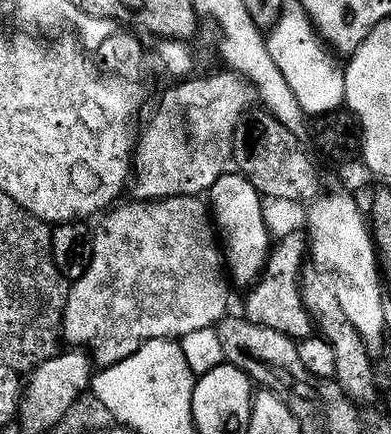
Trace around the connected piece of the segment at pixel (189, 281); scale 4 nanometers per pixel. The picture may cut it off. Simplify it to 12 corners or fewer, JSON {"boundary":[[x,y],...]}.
{"boundary":[[200,197],[100,215],[64,341],[110,366],[226,313]]}

